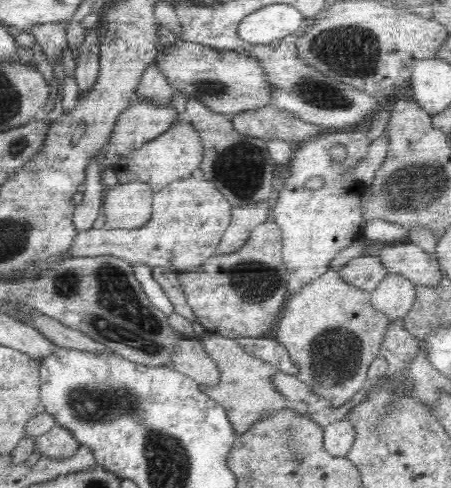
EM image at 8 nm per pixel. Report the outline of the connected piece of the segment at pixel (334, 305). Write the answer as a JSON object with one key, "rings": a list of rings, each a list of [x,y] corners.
{"rings":[[[329,269],[286,301],[275,338],[289,352],[291,361],[298,367],[296,376],[315,395],[330,403],[330,407],[341,407],[369,385],[367,369],[380,357],[379,349],[389,323],[386,315],[370,304],[367,292],[351,286],[351,283],[338,276],[338,271]]]}

